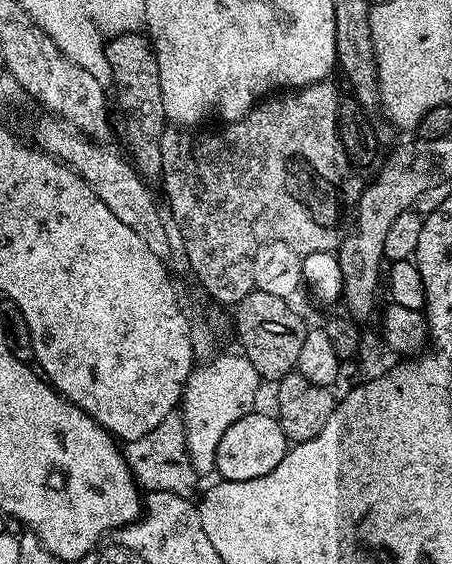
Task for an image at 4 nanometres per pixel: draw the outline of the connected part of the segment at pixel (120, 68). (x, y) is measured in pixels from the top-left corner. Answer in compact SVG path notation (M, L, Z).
M124 32L107 41L106 51L112 71L111 83L116 84L115 95L123 101L127 101L128 112L138 122L138 140L142 138L142 142L144 142L144 150L140 152L135 163L149 177L151 177L150 175L154 178L159 177L162 166L160 138L166 129L166 121L162 106L162 86L158 82L158 66L156 65L156 55L152 53L152 41L148 39L147 35L140 32Z

